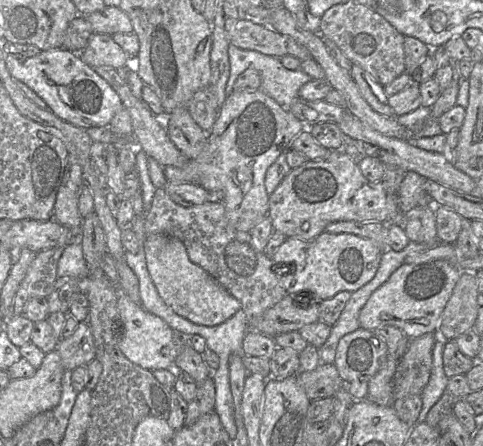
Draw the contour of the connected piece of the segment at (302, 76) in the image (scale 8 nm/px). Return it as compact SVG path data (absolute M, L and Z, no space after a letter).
M229 46L228 56L230 73L226 84L226 93L233 90L237 77L247 68L256 69L261 77L259 90L274 99L280 106L288 108L298 98L300 87L312 80L301 69L289 70L285 68L280 58L266 55L254 50Z

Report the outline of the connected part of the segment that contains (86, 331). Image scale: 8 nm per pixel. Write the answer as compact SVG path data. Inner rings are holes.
M87 321L79 322L73 334L60 339L56 347L65 370L87 366L95 359L96 350L92 330Z

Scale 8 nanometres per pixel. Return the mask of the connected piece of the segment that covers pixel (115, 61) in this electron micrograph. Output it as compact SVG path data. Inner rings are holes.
M93 33L85 48L78 52L78 55L83 62L91 67L110 66L118 69L132 65L130 58L114 42L112 36L103 33Z

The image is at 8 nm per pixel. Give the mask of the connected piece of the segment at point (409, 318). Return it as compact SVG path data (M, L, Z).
M445 260L424 264L402 264L371 294L360 310L360 328L377 330L383 326L395 326L409 339L435 333L444 307L461 273L462 271Z

